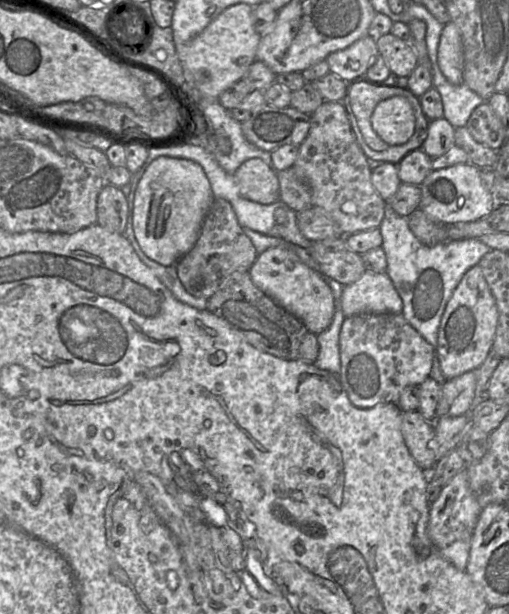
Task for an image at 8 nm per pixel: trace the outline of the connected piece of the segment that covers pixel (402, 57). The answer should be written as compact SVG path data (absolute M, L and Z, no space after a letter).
M387 33L376 36L376 45L390 71L398 76L408 77L418 64L415 49L407 40Z

